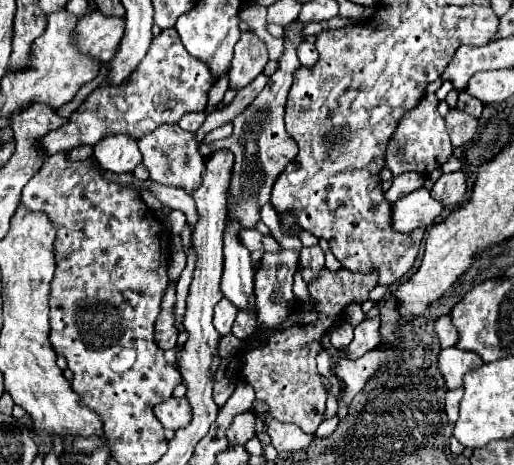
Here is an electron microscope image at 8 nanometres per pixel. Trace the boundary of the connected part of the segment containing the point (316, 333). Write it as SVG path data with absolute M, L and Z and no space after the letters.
M323 267L323 271L319 271L311 283L307 283L307 291L313 303L309 307L293 305L289 321L285 319L277 329L269 331L269 337L259 347L251 347L243 353L243 359L237 363L239 375L247 375L247 383L255 389L256 398L269 407L269 413L275 419L283 423L295 423L305 433L315 433L317 425L323 421L327 399L327 391L315 363L315 357L325 351L321 339L327 335L329 327L333 327L343 317L345 307L367 301L369 291L375 285L375 269L367 273L353 273L347 269L329 271Z

